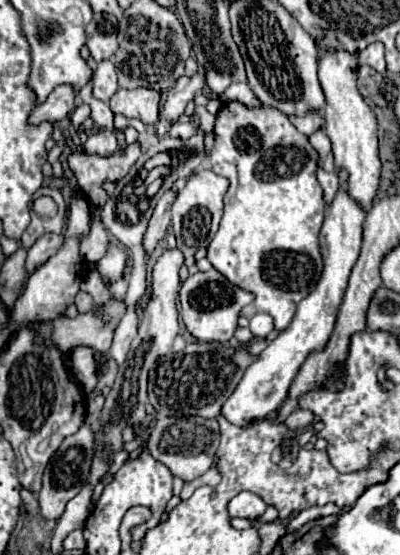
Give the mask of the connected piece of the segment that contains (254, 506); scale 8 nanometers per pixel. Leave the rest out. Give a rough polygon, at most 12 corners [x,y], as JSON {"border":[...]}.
{"border":[[238,493],[228,503],[230,517],[254,521],[266,511],[258,495]]}

